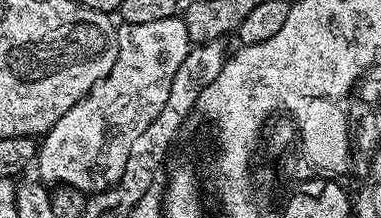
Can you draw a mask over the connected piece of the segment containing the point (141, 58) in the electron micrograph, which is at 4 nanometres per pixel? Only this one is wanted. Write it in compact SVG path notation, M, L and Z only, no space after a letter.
M180 17L154 20L152 24L122 25L117 31L117 55L111 72L107 72L107 76L91 88L87 97L76 102L71 112L59 116L57 123L40 139L35 159L36 177L45 184L69 185L86 196L111 189L123 176L127 156L131 156L131 144L143 136L151 120L155 120L163 104L167 104L171 80L175 80L175 72L179 64L183 64L190 48L187 28Z

